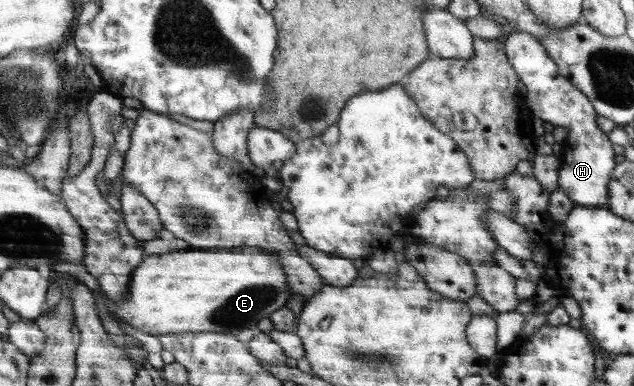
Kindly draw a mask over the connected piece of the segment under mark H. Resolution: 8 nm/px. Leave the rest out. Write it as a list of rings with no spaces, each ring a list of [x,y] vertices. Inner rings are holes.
[[[510,31],[503,45],[510,64],[526,86],[525,104],[529,112],[553,127],[567,128],[567,136],[562,142],[563,155],[557,169],[557,189],[574,206],[609,209],[608,183],[616,164],[607,134],[603,134],[595,124],[596,110],[591,102],[559,72],[557,64],[535,36],[527,32]]]

